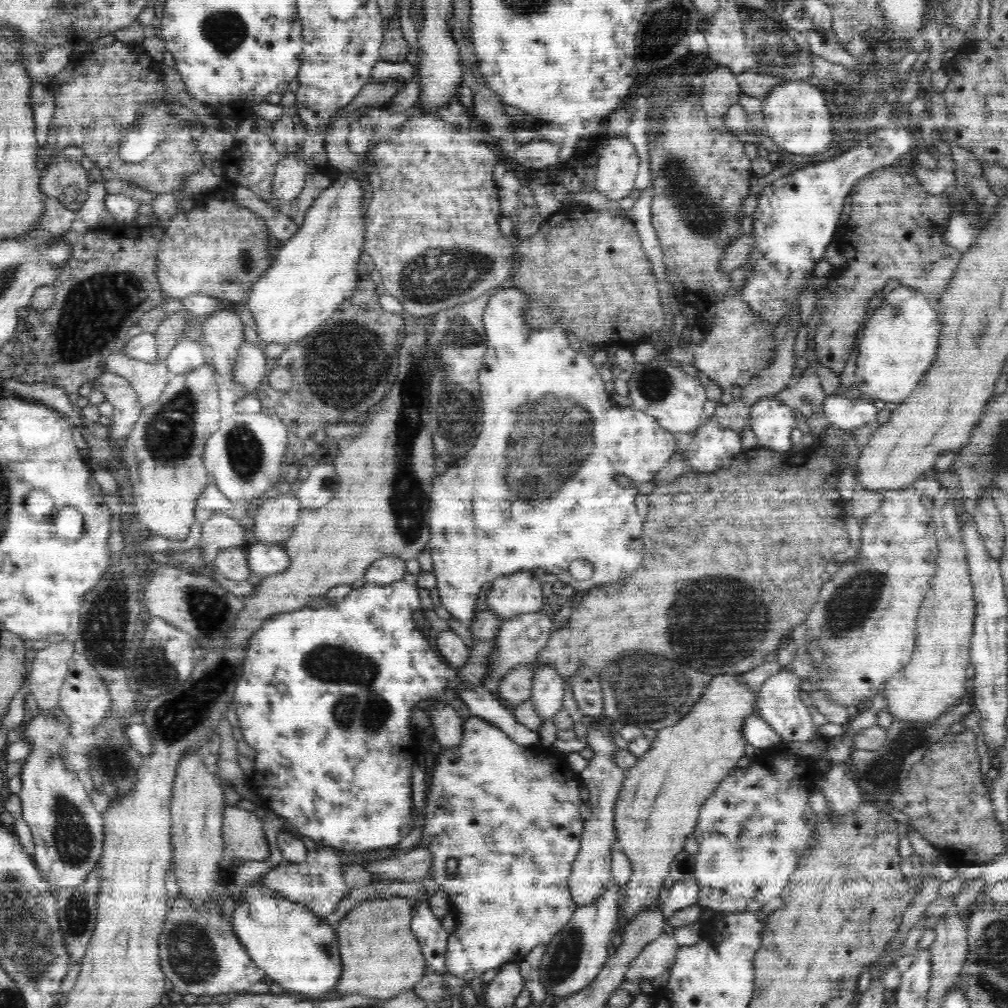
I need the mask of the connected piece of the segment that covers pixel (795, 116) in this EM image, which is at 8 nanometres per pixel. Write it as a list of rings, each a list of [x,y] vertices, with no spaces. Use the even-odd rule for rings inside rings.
[[[804,79],[786,81],[774,87],[763,100],[764,127],[768,137],[774,142],[775,150],[782,149],[792,154],[818,154],[829,150],[832,141],[832,122],[824,98],[824,92],[810,85]]]

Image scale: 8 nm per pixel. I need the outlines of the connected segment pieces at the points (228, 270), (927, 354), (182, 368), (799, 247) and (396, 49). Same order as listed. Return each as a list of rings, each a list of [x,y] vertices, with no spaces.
[[[210,199],[193,206],[189,211],[183,211],[170,218],[167,235],[160,244],[158,258],[158,277],[166,298],[182,300],[192,294],[204,294],[228,302],[244,300],[250,287],[264,274],[276,256],[280,244],[268,236],[266,221],[256,213],[242,207],[232,200]]]
[[[901,286],[882,297],[881,306],[865,322],[863,336],[859,339],[855,370],[855,384],[869,400],[901,403],[919,387],[923,376],[934,362],[940,340],[941,323],[930,297],[911,288]]]
[[[180,340],[165,360],[171,376],[189,373],[208,362],[200,345],[194,340]]]
[[[898,124],[898,130],[894,130],[894,125],[885,126],[884,130],[870,133],[858,146],[838,158],[807,165],[804,170],[796,170],[762,190],[752,232],[755,250],[750,255],[750,264],[754,266],[754,276],[744,284],[744,294],[741,290],[739,293],[759,322],[767,324],[770,320],[786,324],[784,318],[790,316],[788,304],[796,302],[796,294],[800,292],[798,286],[810,276],[814,264],[822,260],[844,210],[846,195],[870,172],[906,156],[912,146],[914,138],[902,124]]]
[[[395,6],[392,16],[383,20],[383,43],[380,47],[380,58],[386,62],[404,62],[410,54],[410,45],[403,35],[401,19],[402,7]]]

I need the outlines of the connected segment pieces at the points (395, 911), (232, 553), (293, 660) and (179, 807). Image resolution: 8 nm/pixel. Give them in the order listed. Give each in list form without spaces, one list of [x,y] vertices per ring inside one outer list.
[[[404,896],[363,899],[335,926],[343,972],[333,996],[364,993],[392,997],[415,988],[427,968],[418,937],[411,929],[412,910],[417,901]]]
[[[247,545],[220,551],[212,566],[228,580],[242,583],[254,579],[247,564]]]
[[[408,580],[393,581],[392,584],[378,585],[366,584],[359,590],[352,590],[341,602],[326,608],[302,608],[295,612],[280,613],[269,618],[256,633],[252,634],[246,648],[242,670],[234,690],[234,710],[240,721],[243,740],[255,751],[255,770],[250,778],[255,782],[256,792],[267,804],[270,810],[283,817],[300,836],[308,836],[312,840],[326,847],[333,847],[347,853],[358,854],[366,850],[378,850],[398,844],[402,838],[406,838],[414,830],[414,816],[412,815],[412,766],[415,756],[412,754],[393,754],[393,752],[408,752],[408,748],[416,744],[412,740],[412,712],[416,708],[416,702],[428,700],[432,696],[440,697],[445,688],[451,688],[462,699],[470,712],[476,716],[495,724],[514,741],[522,745],[532,745],[540,741],[539,734],[526,726],[516,722],[511,708],[505,704],[497,694],[486,690],[482,684],[471,686],[471,681],[463,680],[458,675],[458,668],[452,664],[440,660],[437,648],[432,648],[432,640],[428,639],[428,632],[422,627],[424,620],[418,613],[417,587],[408,584]]]
[[[198,754],[188,756],[181,760],[176,768],[176,778],[173,784],[173,797],[171,798],[171,853],[178,888],[188,889],[186,894],[194,902],[210,900],[209,892],[213,889],[213,874],[221,868],[221,852],[224,843],[222,832],[222,810],[226,808],[224,791],[216,784],[216,778],[206,770],[204,762]]]

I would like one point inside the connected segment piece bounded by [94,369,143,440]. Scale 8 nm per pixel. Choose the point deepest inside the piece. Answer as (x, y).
(126, 410)

